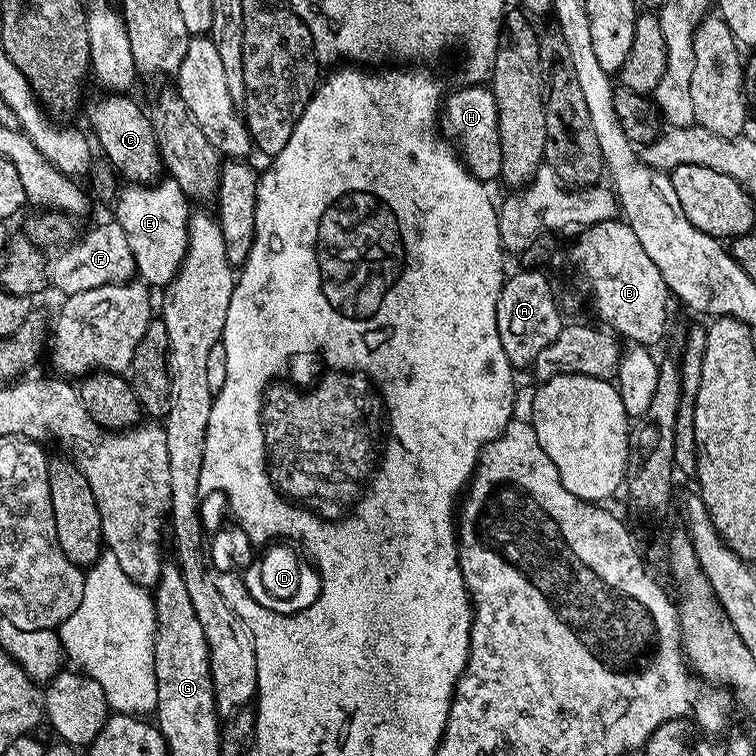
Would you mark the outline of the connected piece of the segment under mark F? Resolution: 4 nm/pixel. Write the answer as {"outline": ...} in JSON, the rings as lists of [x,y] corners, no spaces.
{"outline":[[[109,220],[88,231],[80,240],[60,253],[49,265],[49,283],[64,296],[73,296],[98,286],[127,284],[136,276],[136,262],[126,242],[126,230]]]}

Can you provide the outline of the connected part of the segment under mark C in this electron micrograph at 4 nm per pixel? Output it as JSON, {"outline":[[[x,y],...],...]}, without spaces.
{"outline":[[[104,94],[101,100],[88,112],[88,120],[92,123],[91,135],[96,135],[95,143],[104,150],[104,156],[113,164],[111,167],[117,173],[125,176],[125,181],[131,184],[155,184],[164,172],[164,163],[158,150],[158,138],[154,138],[154,126],[150,126],[150,118],[143,107],[139,108],[128,94]]]}

